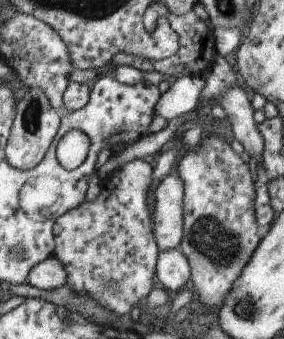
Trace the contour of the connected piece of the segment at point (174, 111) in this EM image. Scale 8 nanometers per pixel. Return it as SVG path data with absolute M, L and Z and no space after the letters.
M207 74L202 76L182 76L173 86L161 95L155 107L155 115L161 115L167 121L178 119L186 113L201 112L201 99L207 84Z

